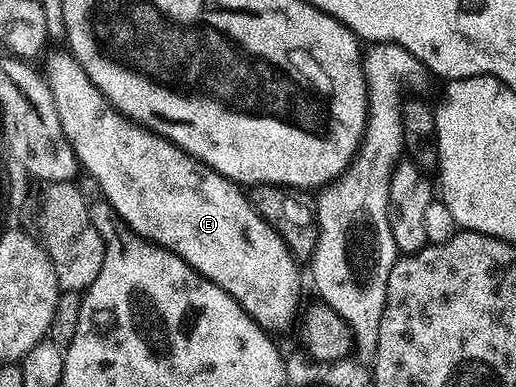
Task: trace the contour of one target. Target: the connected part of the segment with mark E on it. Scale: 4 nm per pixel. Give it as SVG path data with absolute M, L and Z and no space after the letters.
M68 52L62 54L53 54L45 62L45 70L43 69L43 77L45 83L49 85L49 91L53 97L53 103L57 109L59 122L62 125L63 132L70 142L71 148L74 150L74 156L80 162L80 169L97 181L97 186L102 190L104 201L110 202L113 211L120 216L131 229L139 236L143 236L148 242L153 242L157 246L161 246L164 250L175 252L175 256L182 258L188 266L195 268L195 272L199 272L207 280L211 280L215 284L219 284L219 288L223 288L236 302L238 302L243 310L254 318L255 321L263 327L264 330L276 332L276 330L285 330L293 321L298 321L299 310L297 314L297 305L301 302L301 270L298 259L287 248L285 241L277 235L275 228L271 228L271 224L267 224L263 220L263 216L259 213L253 203L249 201L246 191L242 189L236 182L232 182L229 178L224 178L219 172L212 170L207 164L203 164L197 158L193 158L186 152L180 150L178 146L169 141L167 138L161 138L155 132L151 132L147 127L139 125L138 122L132 122L127 116L123 116L108 102L103 96L103 92L99 92L99 88L95 84L91 84L91 76L87 76L87 72L83 72L83 68L79 64L79 60L75 60L73 55Z

